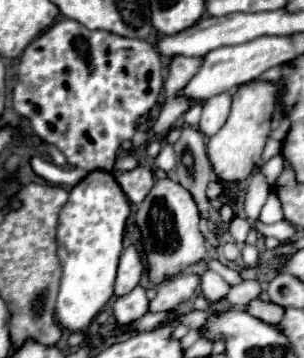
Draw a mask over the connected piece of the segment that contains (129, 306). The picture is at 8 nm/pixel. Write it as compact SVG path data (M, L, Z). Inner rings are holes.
M135 287L125 297L117 297L113 303L113 315L121 325L129 325L149 313L149 299L143 287Z

